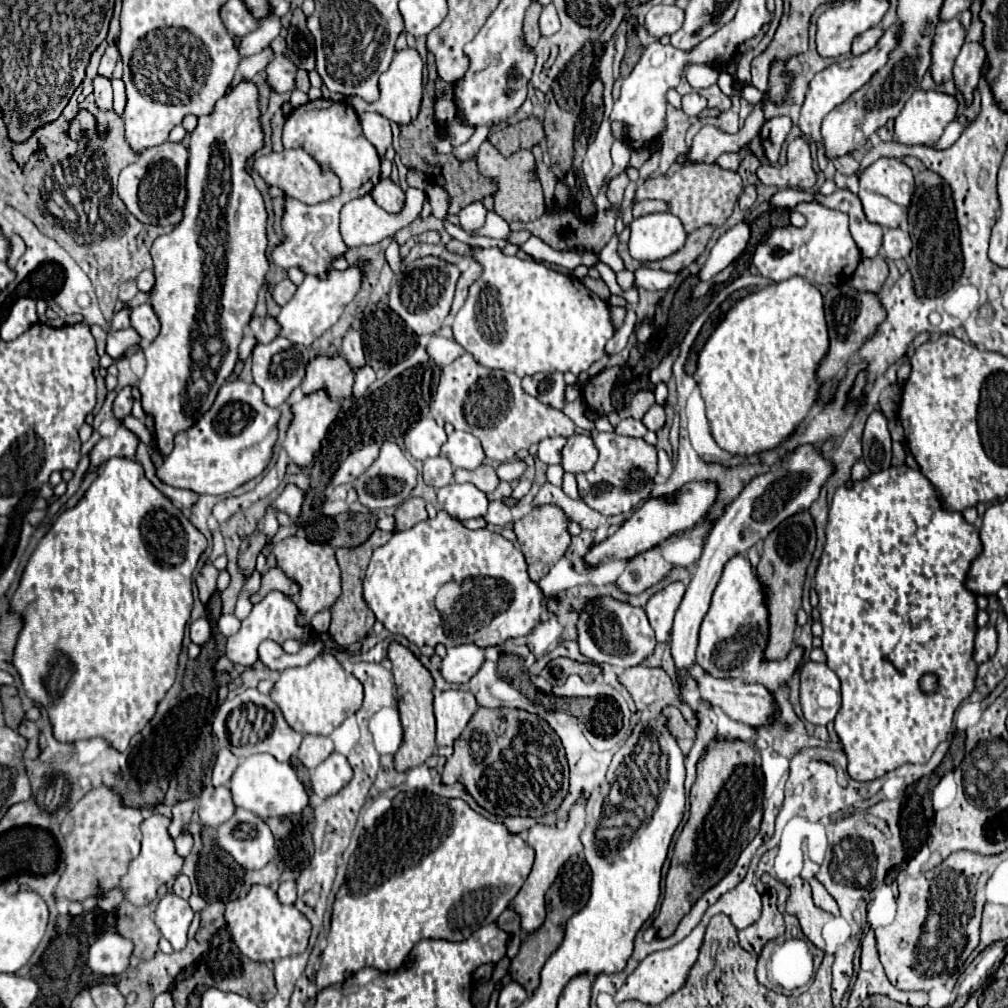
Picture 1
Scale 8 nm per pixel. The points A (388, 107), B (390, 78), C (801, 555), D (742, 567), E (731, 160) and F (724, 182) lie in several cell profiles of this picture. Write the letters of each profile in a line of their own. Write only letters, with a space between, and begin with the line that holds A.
A B
C
D
E
F

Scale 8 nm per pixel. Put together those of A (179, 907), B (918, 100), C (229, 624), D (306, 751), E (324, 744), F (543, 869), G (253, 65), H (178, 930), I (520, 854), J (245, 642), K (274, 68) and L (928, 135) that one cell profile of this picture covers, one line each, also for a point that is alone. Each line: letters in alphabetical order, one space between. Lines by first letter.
A H
B L
C
D E
F
G
I
J
K

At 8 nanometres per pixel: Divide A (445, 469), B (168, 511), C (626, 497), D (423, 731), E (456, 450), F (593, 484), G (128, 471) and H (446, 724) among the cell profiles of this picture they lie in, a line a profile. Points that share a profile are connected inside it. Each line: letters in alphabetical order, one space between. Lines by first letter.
A
B G
C F
D
E
H

